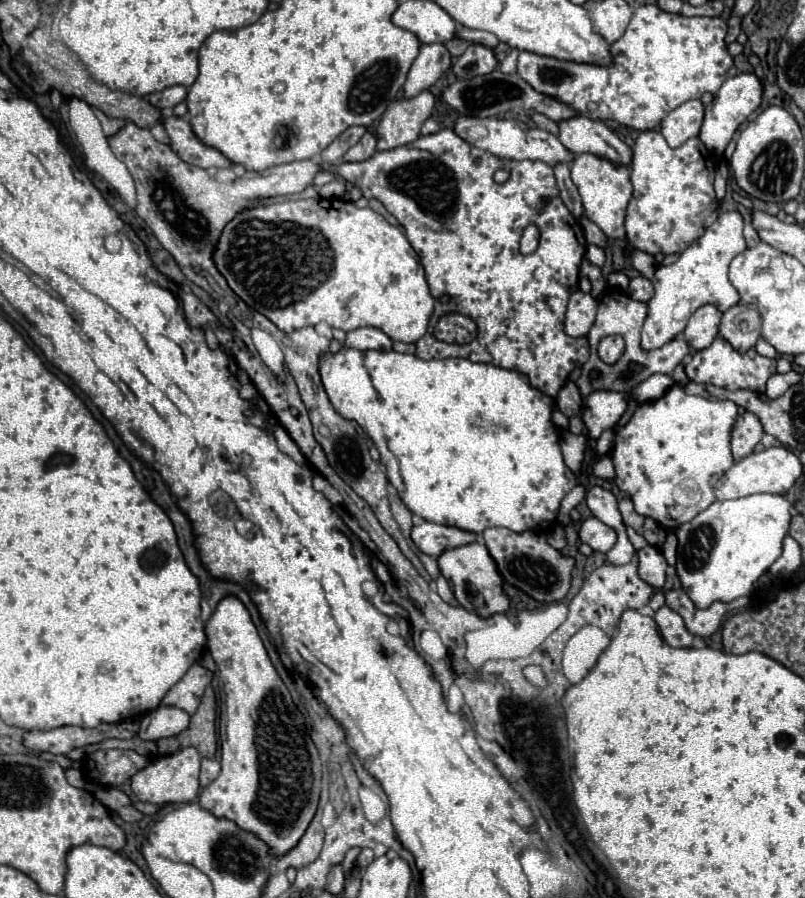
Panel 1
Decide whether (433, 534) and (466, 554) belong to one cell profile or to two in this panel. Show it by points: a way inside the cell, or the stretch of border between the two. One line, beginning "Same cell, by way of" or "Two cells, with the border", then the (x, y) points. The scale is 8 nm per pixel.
Two cells, with the border (437, 558), (447, 549), (468, 545), (478, 538)

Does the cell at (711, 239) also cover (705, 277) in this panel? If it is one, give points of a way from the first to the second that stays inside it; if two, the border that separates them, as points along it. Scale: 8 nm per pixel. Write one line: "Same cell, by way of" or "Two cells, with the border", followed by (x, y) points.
Same cell, by way of (712, 273)

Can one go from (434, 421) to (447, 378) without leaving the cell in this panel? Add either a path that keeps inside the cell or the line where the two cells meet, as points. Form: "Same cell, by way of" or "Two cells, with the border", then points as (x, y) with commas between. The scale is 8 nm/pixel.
Same cell, by way of (437, 400)

